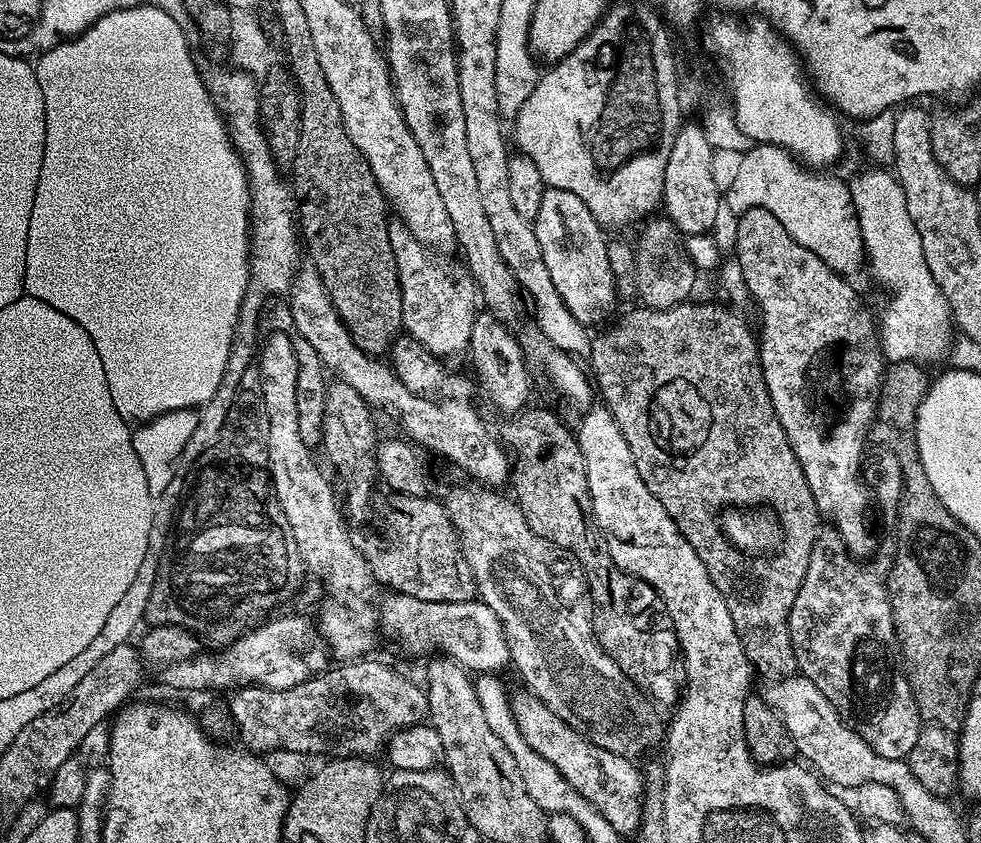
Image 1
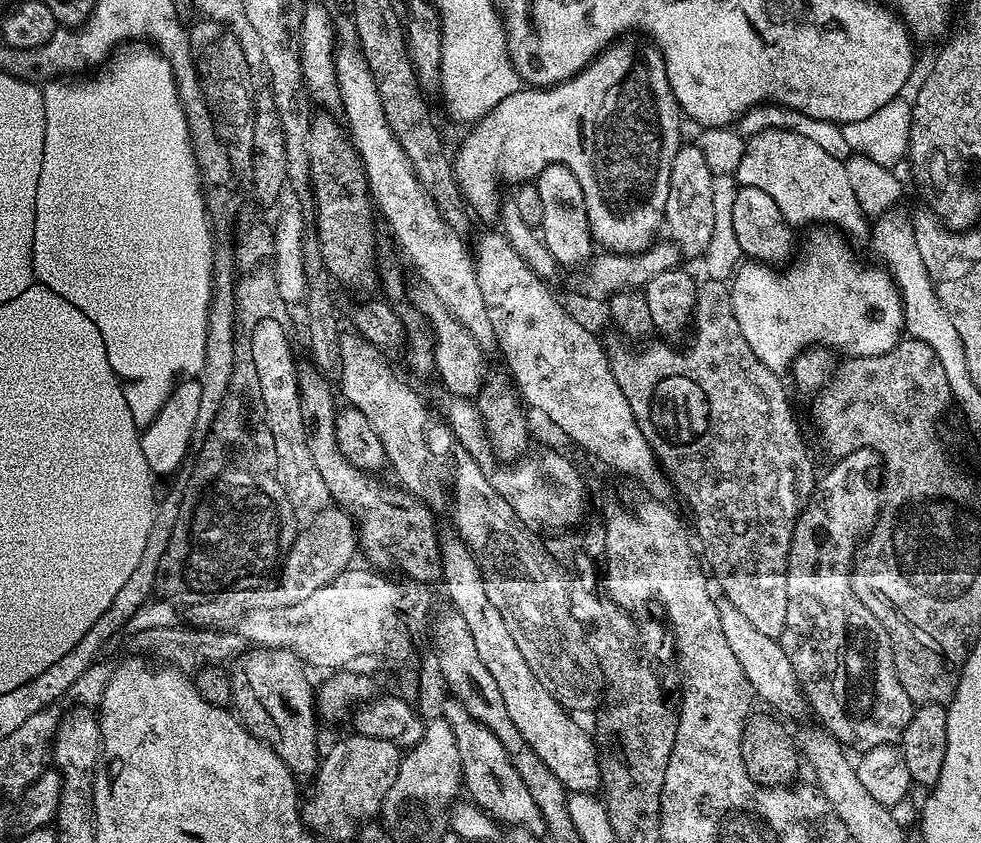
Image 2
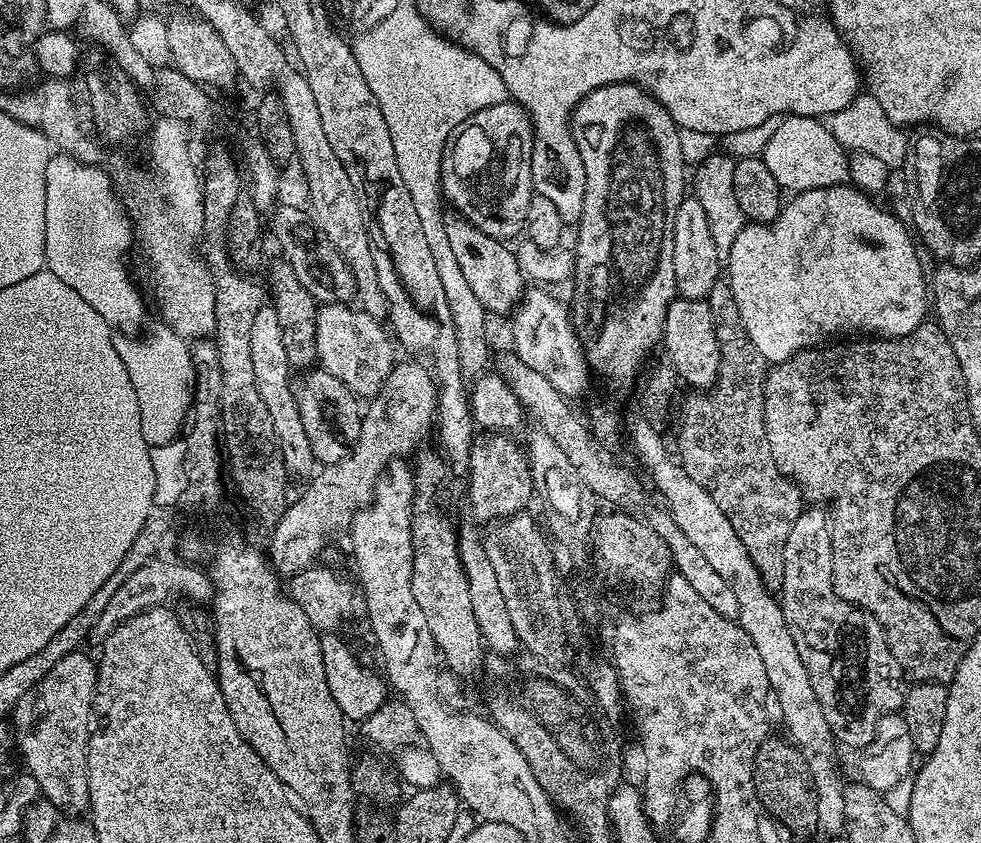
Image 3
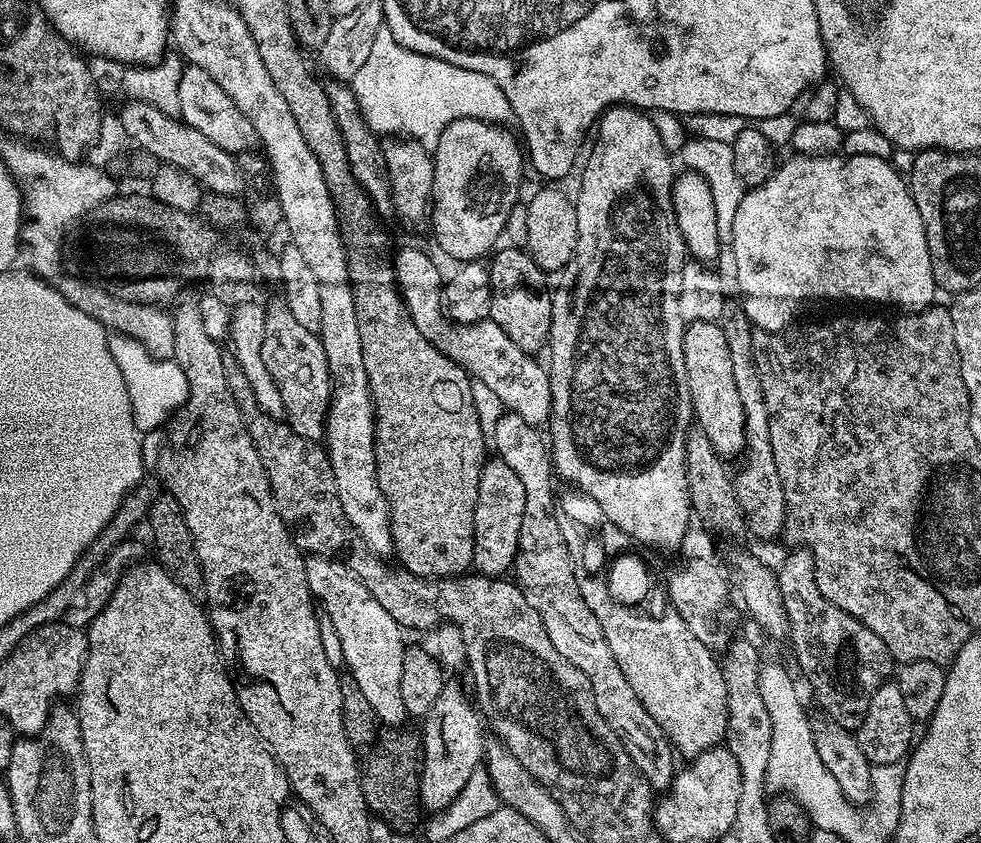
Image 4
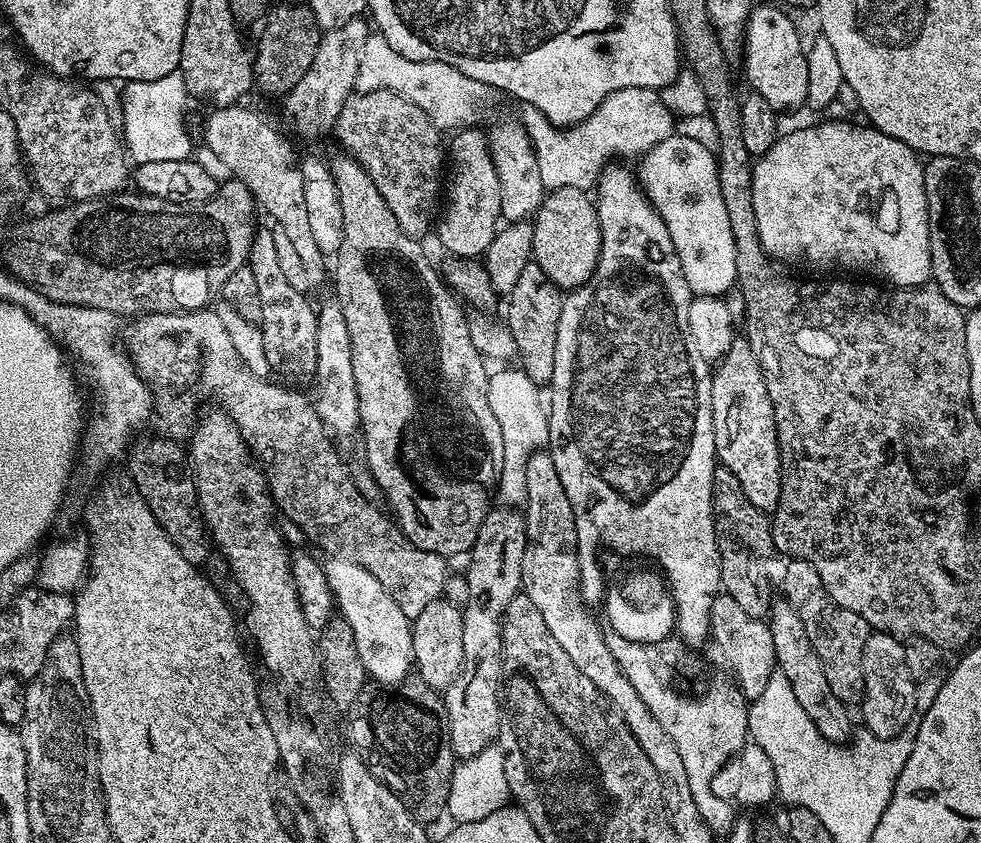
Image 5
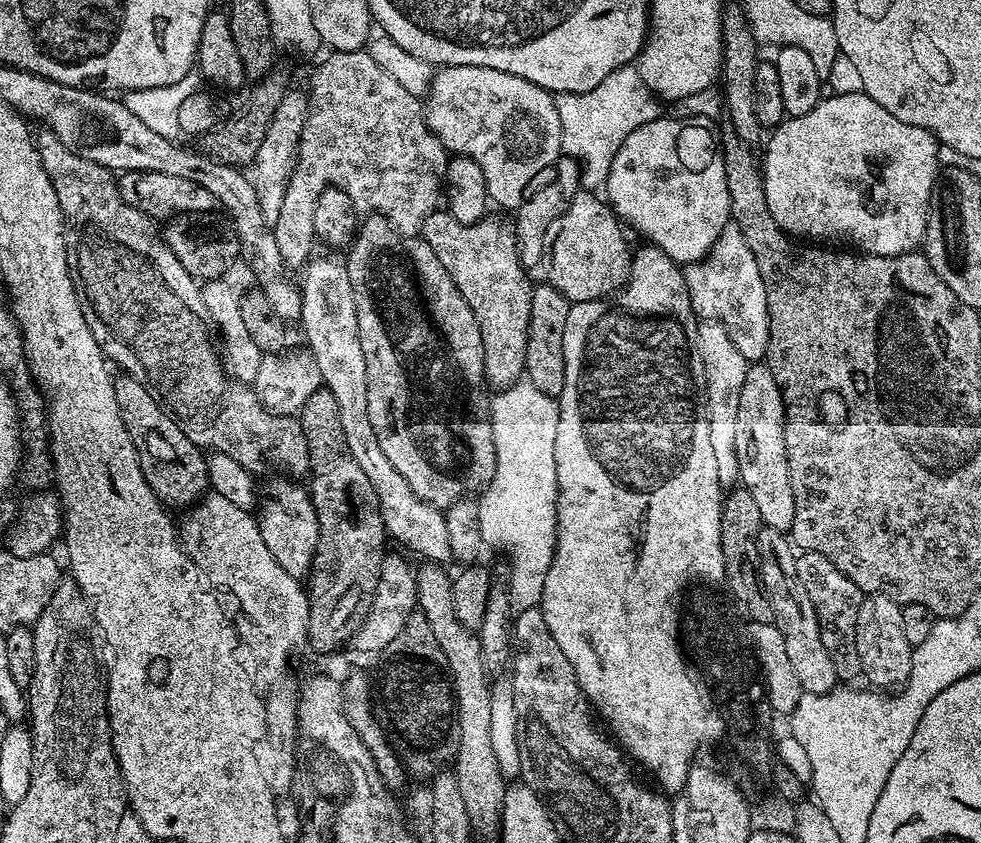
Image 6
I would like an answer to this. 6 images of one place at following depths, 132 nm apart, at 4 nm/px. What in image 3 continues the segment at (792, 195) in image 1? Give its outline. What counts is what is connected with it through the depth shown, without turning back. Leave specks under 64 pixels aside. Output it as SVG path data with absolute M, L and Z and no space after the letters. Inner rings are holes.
M783 117L767 142L762 159L785 191L805 192L807 189L829 188L849 181L849 153L817 117Z

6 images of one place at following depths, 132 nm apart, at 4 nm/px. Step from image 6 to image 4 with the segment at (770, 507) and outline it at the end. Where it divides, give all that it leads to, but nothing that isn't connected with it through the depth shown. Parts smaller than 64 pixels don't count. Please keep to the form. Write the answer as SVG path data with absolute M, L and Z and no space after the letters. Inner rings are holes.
M694 320L684 330L686 378L692 395L692 415L699 431L710 438L710 446L721 457L739 457L745 451L744 407L738 396L738 382L734 382L734 362L730 362L730 346L719 323Z

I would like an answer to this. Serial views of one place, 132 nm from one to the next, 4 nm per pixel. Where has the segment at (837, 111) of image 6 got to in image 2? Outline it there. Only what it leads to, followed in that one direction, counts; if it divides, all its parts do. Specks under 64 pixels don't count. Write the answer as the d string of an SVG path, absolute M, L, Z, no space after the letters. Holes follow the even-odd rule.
M816 226L811 230L813 232L809 234L808 241L801 248L799 245L794 259L784 266L789 268L779 272L779 267L768 262L744 262L736 268L730 280L734 318L738 318L746 343L754 354L758 354L758 362L781 374L787 373L793 360L810 348L819 346L833 353L844 352L840 354L845 357L877 356L886 354L900 343L904 332L900 287L887 267L875 268L872 264L863 264L851 248L853 245L831 227Z

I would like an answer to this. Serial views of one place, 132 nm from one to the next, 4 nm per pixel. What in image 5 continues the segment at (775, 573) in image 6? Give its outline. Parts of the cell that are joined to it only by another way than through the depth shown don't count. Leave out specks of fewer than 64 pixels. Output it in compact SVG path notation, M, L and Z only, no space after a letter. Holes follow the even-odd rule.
M788 606L781 612L773 611L770 616L770 627L774 640L774 654L778 670L786 674L786 682L790 682L790 690L794 690L794 698L798 698L798 706L810 714L810 722L818 726L818 730L833 742L844 742L853 735L852 716L849 705L841 702L830 690L830 682L826 682L826 670L822 670L822 662L818 654L810 646L810 638L806 638L806 630L802 626L802 618Z

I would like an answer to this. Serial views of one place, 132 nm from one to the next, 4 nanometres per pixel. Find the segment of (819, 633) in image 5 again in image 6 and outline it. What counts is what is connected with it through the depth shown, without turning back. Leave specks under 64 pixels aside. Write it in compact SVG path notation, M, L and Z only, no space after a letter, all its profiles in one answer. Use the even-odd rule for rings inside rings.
M800 552L796 558L796 573L798 582L806 590L808 600L814 602L814 614L818 614L818 626L822 646L826 646L826 654L830 654L830 662L834 662L837 677L844 682L852 682L855 676L861 675L860 659L858 658L858 642L856 641L856 627L858 626L858 610L862 593L854 582L830 562L822 554Z

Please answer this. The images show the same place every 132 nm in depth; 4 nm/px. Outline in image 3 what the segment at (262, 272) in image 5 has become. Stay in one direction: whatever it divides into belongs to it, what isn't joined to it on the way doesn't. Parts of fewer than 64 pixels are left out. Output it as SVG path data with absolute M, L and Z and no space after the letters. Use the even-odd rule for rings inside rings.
M304 370L297 376L300 377L291 381L292 394L298 415L302 418L302 427L306 430L306 438L310 438L310 450L314 454L316 464L323 466L342 462L350 455L360 436L361 401L356 393L351 392L342 381L334 378L334 374L329 372Z

